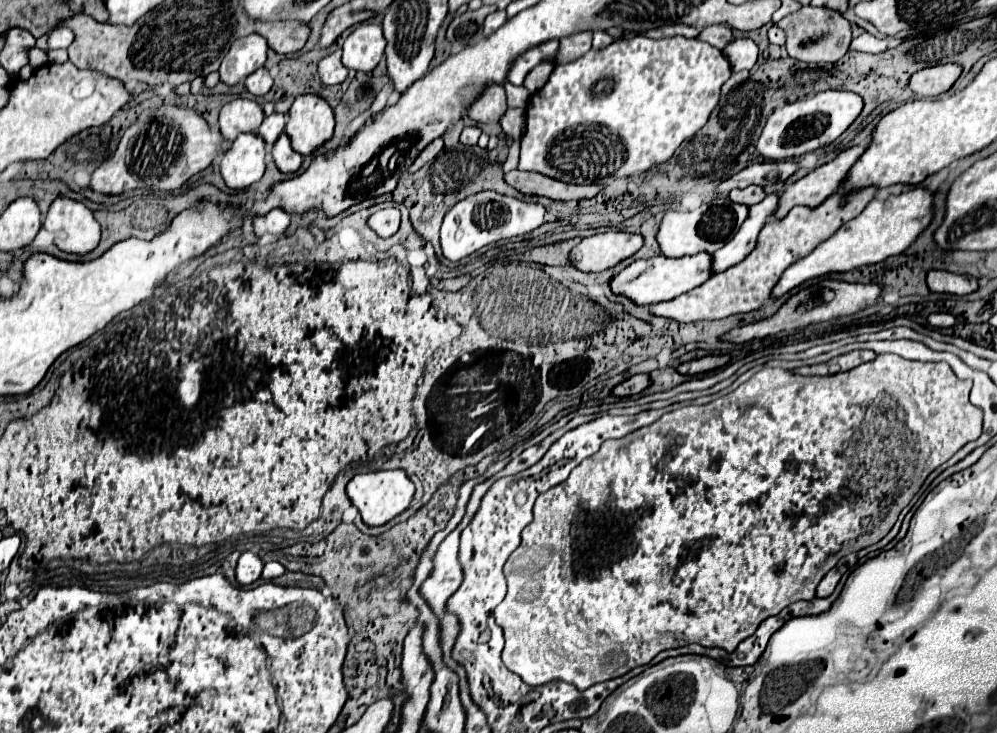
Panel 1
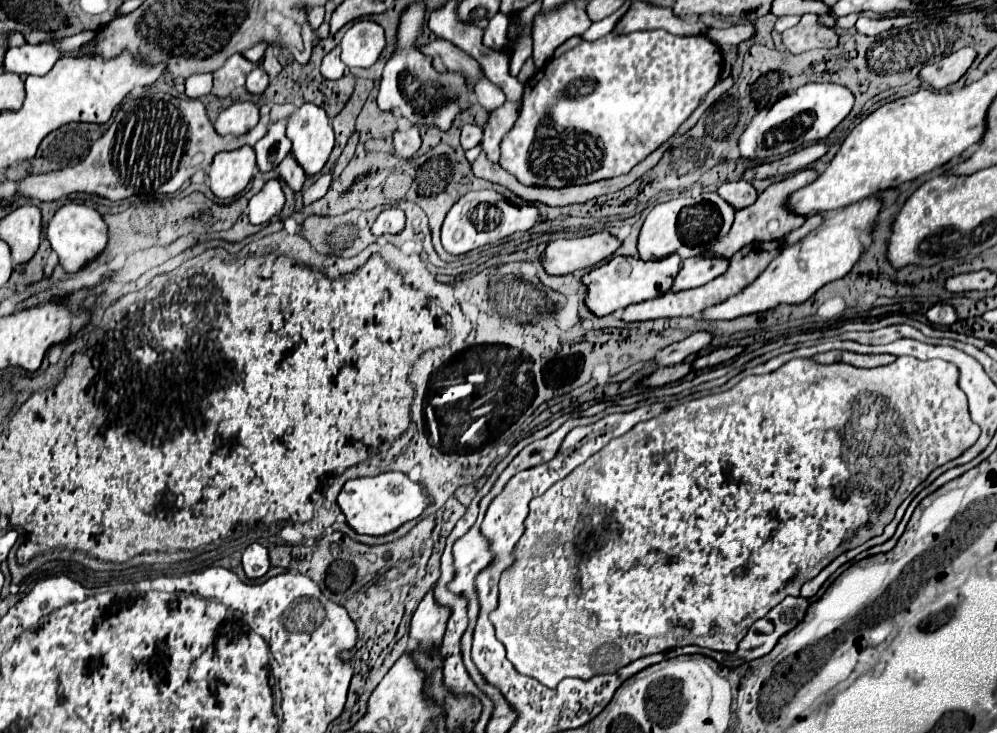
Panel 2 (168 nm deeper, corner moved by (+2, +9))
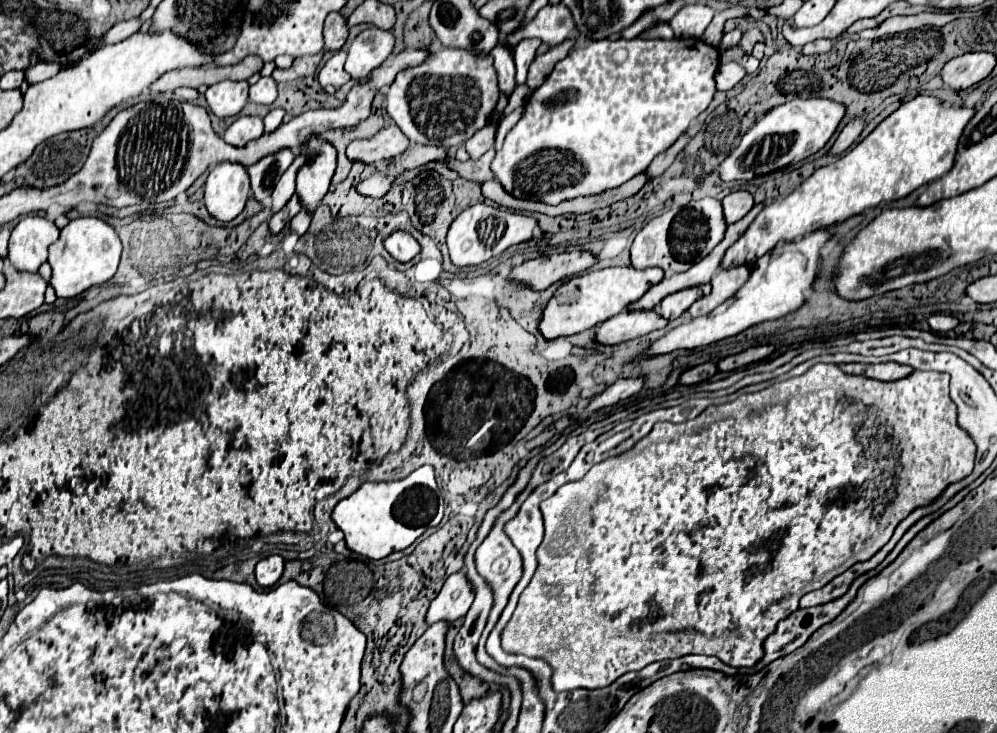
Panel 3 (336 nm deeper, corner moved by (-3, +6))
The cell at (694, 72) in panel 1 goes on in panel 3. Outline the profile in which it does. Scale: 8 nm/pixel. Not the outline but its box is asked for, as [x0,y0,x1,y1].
[491,39,719,205]

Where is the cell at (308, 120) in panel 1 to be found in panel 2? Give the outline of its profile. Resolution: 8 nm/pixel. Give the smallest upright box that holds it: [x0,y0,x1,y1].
[286,102,334,174]

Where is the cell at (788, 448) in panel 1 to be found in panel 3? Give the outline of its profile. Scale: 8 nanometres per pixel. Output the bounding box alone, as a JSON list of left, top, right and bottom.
[501,363,975,693]

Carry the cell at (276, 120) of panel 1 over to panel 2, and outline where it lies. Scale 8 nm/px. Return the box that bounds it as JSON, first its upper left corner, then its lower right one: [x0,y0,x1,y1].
[254,120,290,172]

